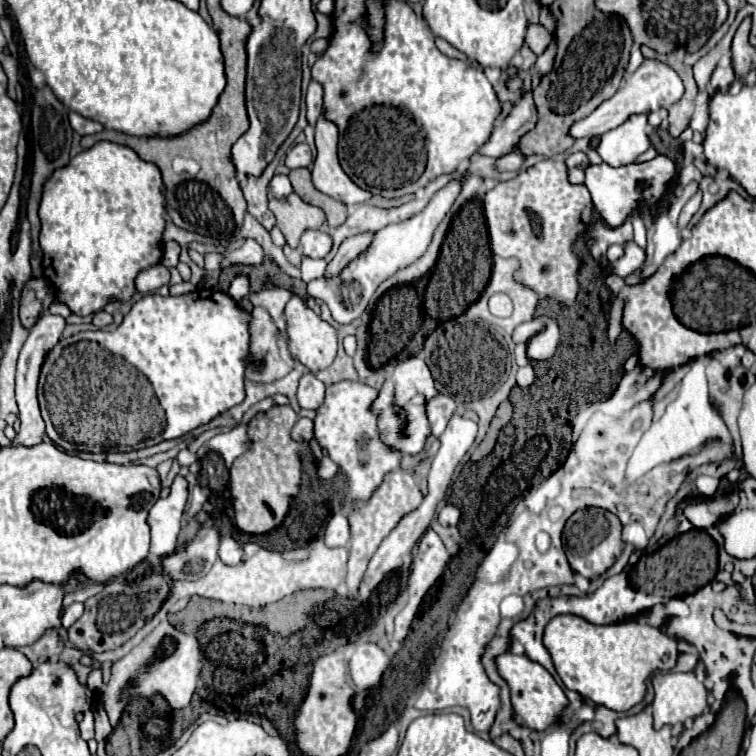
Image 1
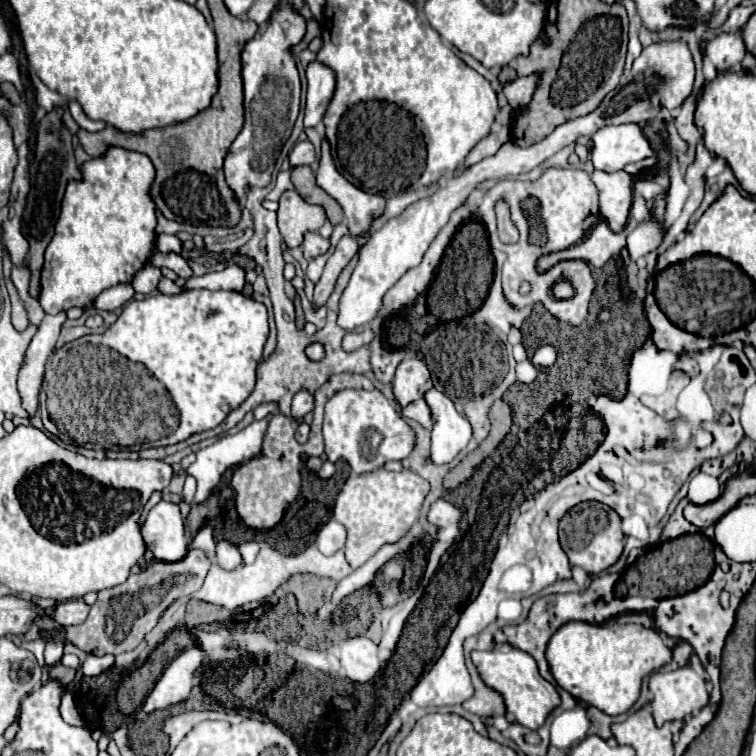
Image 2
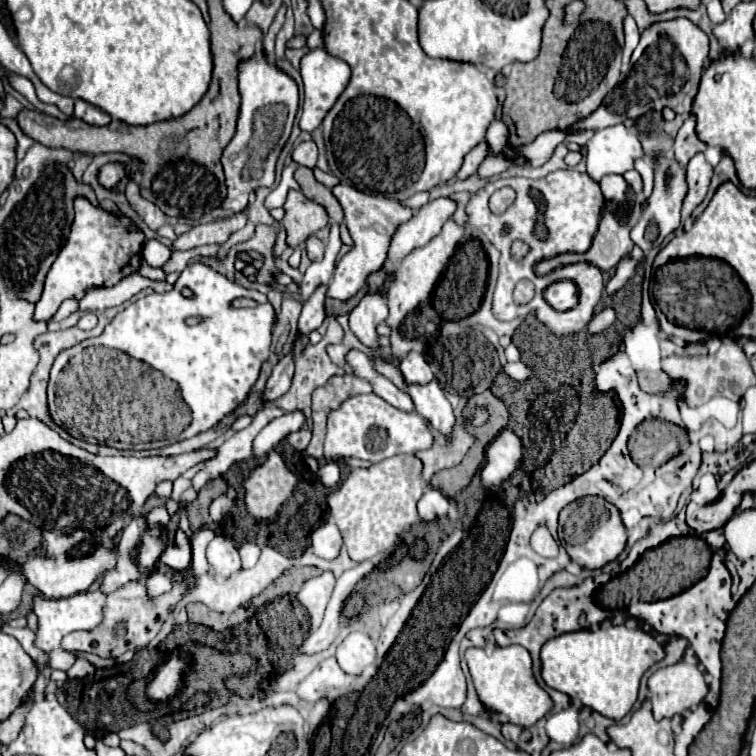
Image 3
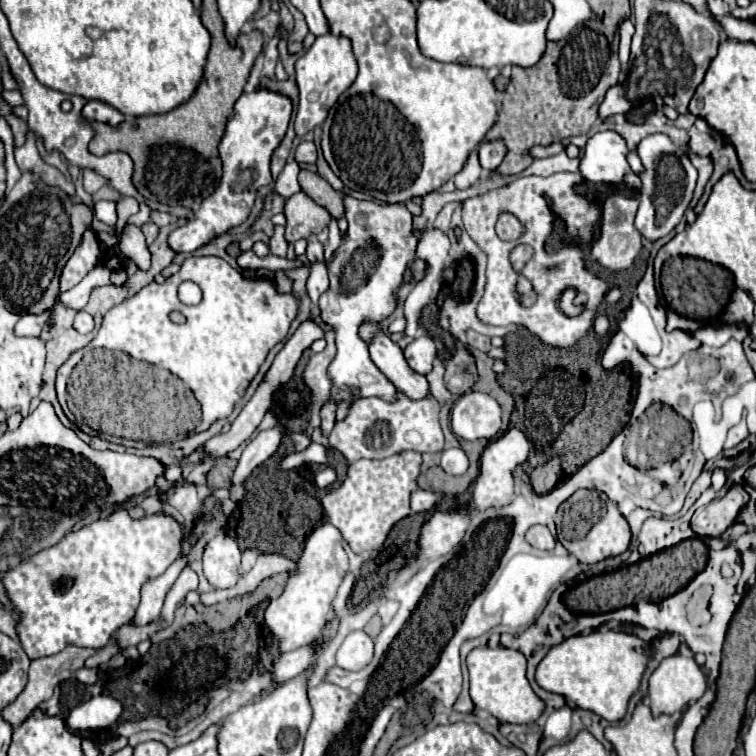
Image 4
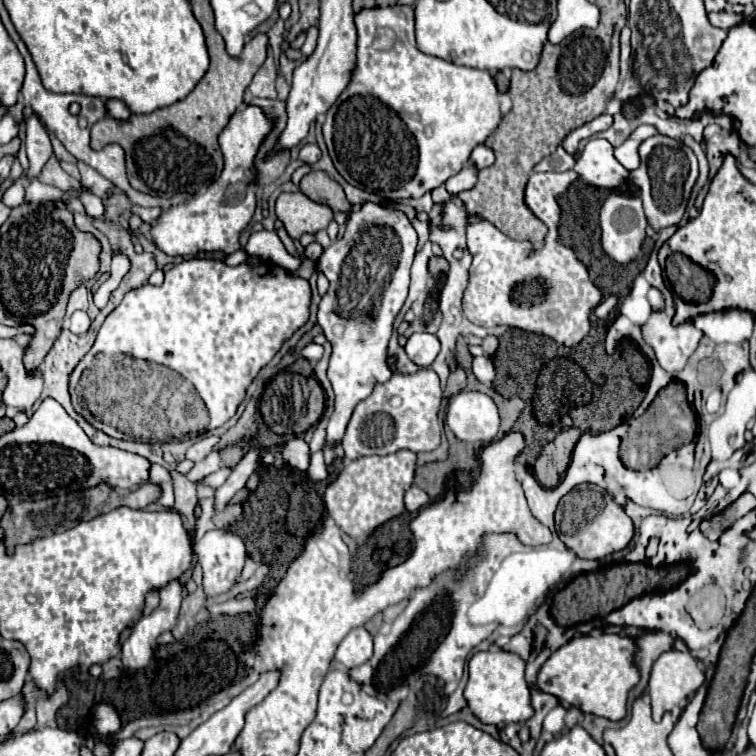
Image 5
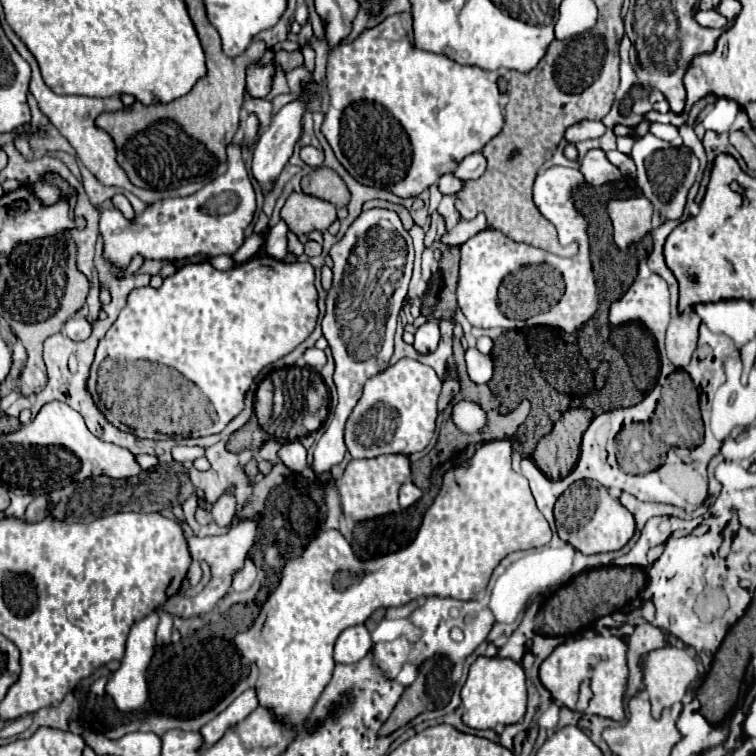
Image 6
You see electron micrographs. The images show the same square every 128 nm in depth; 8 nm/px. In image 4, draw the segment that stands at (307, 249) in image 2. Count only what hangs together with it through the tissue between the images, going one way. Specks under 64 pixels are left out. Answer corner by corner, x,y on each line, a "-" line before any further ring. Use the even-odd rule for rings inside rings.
310,236
310,238
308,238
306,256
308,256
310,262
320,262
320,260
324,260
324,246
318,242
316,236

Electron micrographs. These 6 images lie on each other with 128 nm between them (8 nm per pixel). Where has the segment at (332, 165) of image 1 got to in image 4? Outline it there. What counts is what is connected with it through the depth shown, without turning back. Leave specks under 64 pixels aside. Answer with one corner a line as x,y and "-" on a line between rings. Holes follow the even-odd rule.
344,198
348,232
344,244
334,252
328,262
330,288
320,296
320,318
336,332
336,358
328,366
328,378
332,382
332,398
336,402
336,420
344,420
348,408
358,398
380,396
388,402
394,400
394,384
376,368
370,358
368,342
360,338
358,328
364,322
384,322
396,308
398,290
402,286
404,272
414,260
418,236
412,228
412,214
404,204
382,206
378,202
-
358,388
354,396
350,390

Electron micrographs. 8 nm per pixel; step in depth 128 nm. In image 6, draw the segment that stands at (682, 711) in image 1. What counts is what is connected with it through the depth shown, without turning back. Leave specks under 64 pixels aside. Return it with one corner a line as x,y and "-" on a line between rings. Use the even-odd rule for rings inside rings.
664,646
652,652
646,652
642,656
642,672
644,672
644,690
650,694
652,702
652,716
660,718
664,708
670,708
672,704
680,702
686,694
686,688
690,682
698,678
698,662
688,650
680,650
674,646

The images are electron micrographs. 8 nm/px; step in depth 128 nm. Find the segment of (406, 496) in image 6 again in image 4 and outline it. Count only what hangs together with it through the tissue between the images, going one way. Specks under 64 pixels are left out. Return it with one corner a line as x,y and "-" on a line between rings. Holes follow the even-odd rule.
416,490
416,492
412,492
410,508
412,508
412,512
428,512
436,506
436,502
438,502
436,494
432,494
428,490

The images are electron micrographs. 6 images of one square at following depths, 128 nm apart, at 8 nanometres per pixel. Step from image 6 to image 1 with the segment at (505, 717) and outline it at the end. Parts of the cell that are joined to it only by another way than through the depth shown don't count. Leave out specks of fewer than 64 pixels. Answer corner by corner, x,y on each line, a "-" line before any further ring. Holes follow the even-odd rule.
512,642
505,653
496,656
496,668
498,668
498,674
510,686
514,714
520,716
528,728
532,728
536,732
546,730
550,724
554,724
558,720
564,706
568,706
568,698
564,696
564,690
556,684
556,680
548,674
546,668
542,668
540,664
532,662
526,656
520,643

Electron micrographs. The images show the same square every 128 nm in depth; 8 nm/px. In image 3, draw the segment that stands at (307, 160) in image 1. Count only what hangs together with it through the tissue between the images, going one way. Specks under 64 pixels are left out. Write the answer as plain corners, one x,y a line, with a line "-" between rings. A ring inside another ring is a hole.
310,140
310,142
302,142
294,148
292,152
292,158
294,162
298,162
300,166
308,166
308,168
314,168
316,166
316,158
318,158
318,148
316,144

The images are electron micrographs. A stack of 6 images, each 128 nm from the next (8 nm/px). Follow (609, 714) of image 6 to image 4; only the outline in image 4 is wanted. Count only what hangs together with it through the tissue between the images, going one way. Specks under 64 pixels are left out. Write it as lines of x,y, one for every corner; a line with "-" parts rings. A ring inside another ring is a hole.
596,630
588,636
572,636
554,646
538,664
536,682
540,688
564,696
570,708
590,710
604,720
618,722
626,716
628,700
640,686
648,658
648,642
624,632

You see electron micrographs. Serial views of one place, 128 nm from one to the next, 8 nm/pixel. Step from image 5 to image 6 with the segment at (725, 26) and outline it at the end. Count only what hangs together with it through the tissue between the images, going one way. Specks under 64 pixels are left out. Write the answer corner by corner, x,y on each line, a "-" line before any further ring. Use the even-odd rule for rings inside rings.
698,10
696,16
694,16
694,20
696,20
700,26
708,26
708,28
724,28
726,22
728,22
718,10
706,10
706,12

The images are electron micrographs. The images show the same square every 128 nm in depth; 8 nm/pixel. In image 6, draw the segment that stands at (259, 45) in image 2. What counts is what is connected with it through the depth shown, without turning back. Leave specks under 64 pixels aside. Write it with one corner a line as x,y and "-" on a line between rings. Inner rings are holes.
228,146
228,170
206,184
202,190
184,196
184,198
166,198
158,200
156,204
146,206
142,214
136,214
134,220
126,220
120,210
100,210
100,220
98,220
98,230
104,240
104,260
110,262
118,270
126,270
130,260
134,256
142,256
144,260
182,260
190,258
194,254
208,254
208,256
218,256
218,254
234,254
242,242
244,242
244,230
254,218
256,210
256,200
254,200
254,188
250,182
250,176
246,172
244,160
242,160
242,148

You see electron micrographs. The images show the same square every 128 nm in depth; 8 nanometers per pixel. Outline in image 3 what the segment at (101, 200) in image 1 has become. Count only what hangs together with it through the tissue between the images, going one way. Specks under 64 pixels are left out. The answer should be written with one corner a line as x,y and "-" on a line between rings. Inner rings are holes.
106,164
106,166
102,166
98,180
100,180
102,186
112,188
112,186
116,186
116,182
118,182
122,176
124,176
124,166
122,166
122,164
-
76,198
74,210
76,218
70,228
68,242
52,264
44,284
44,294
36,304
36,322
50,322
62,300
82,298
88,286
114,286
124,276
134,274
140,266
144,236
128,218
116,218
116,214
94,208
86,198

